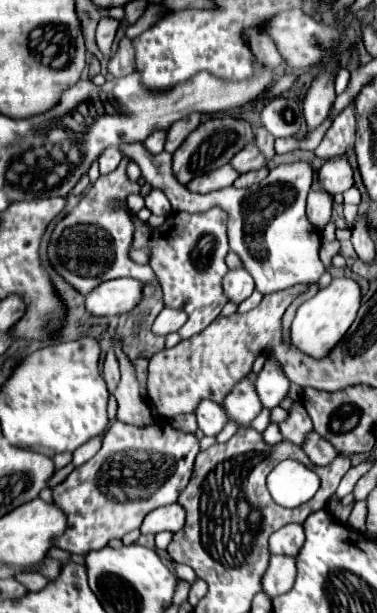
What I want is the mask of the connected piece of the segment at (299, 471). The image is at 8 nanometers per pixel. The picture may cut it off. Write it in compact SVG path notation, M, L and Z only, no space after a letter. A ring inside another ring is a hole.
M296 460L280 462L267 478L272 499L285 508L296 508L309 501L318 490L316 472ZM272 476L274 478L272 482Z

